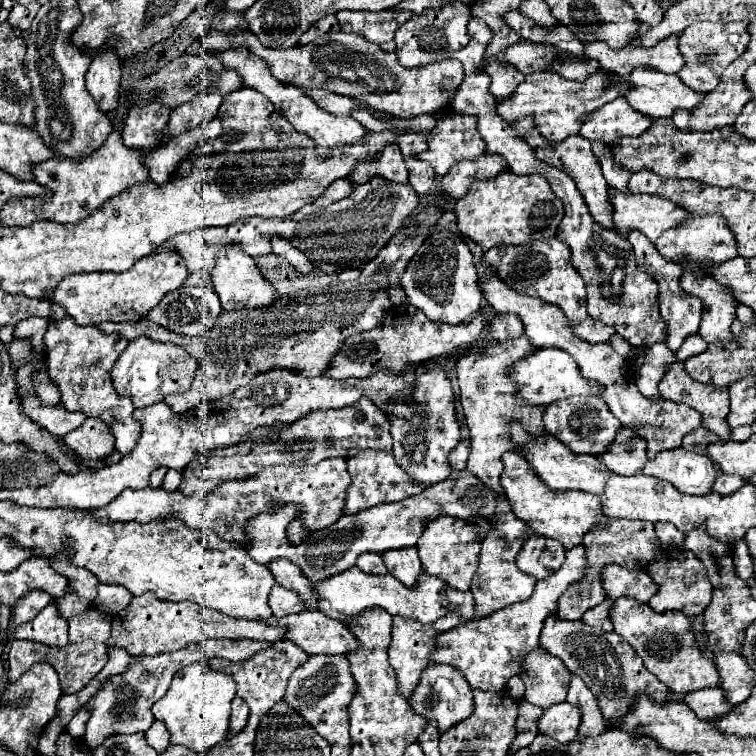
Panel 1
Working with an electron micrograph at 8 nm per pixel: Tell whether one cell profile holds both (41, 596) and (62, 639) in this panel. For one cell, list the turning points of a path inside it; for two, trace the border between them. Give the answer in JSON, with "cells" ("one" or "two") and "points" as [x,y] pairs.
{"cells":"two","points":[[16,626],[32,621],[32,619],[36,618],[36,615],[40,614],[44,607],[53,602]]}

